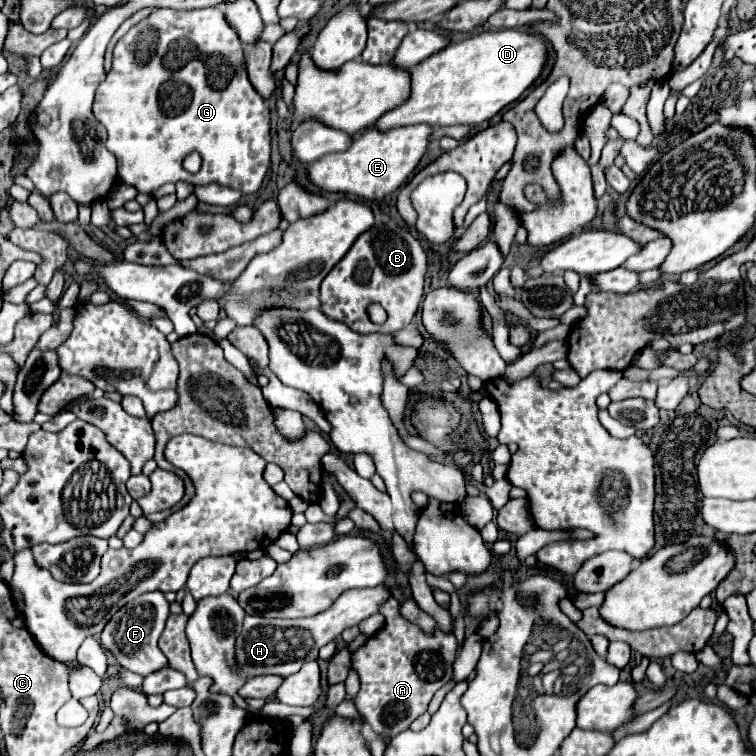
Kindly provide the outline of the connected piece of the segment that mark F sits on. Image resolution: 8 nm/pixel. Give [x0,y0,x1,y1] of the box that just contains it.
[100,591,170,677]

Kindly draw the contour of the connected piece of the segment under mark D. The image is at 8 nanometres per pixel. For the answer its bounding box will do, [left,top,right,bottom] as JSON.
[374,29,546,131]

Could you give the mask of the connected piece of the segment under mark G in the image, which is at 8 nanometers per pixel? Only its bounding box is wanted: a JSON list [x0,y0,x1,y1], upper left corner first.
[94,7,270,193]

